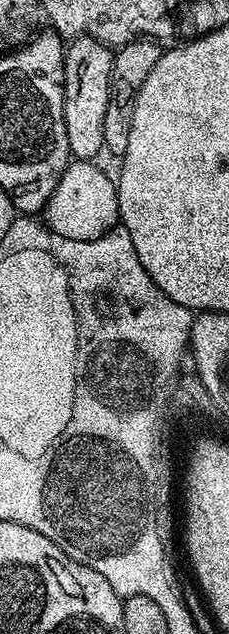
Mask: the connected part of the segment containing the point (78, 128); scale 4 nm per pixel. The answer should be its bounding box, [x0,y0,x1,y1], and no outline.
[63,36,114,161]

